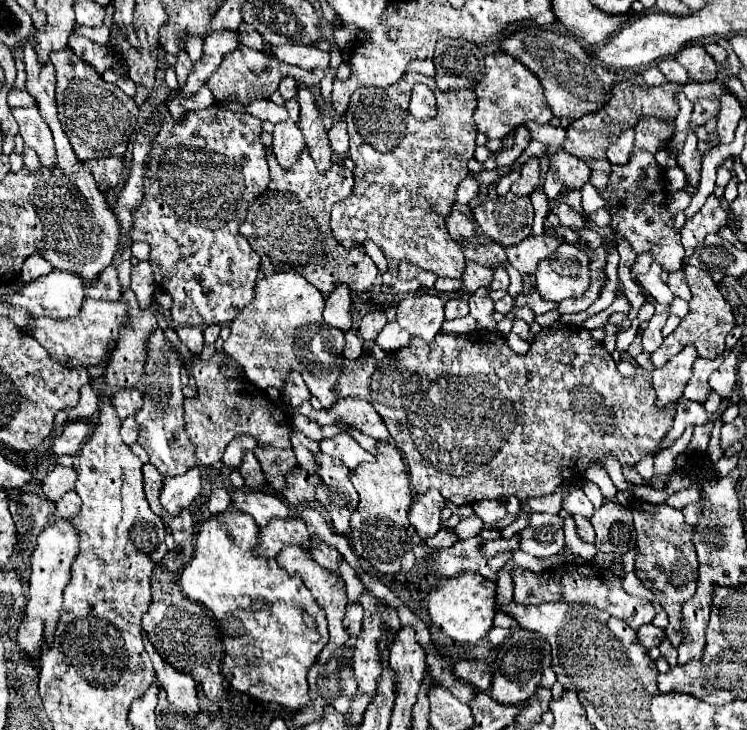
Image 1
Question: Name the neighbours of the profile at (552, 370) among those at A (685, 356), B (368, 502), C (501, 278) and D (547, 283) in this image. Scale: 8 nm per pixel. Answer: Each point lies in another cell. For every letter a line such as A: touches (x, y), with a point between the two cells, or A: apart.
A: touches (656, 396)
B: touches (406, 465)
C: apart
D: apart

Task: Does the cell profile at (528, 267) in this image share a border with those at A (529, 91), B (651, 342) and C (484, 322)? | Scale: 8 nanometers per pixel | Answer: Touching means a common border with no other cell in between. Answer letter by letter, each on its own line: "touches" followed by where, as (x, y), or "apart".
A: apart
B: apart
C: apart

